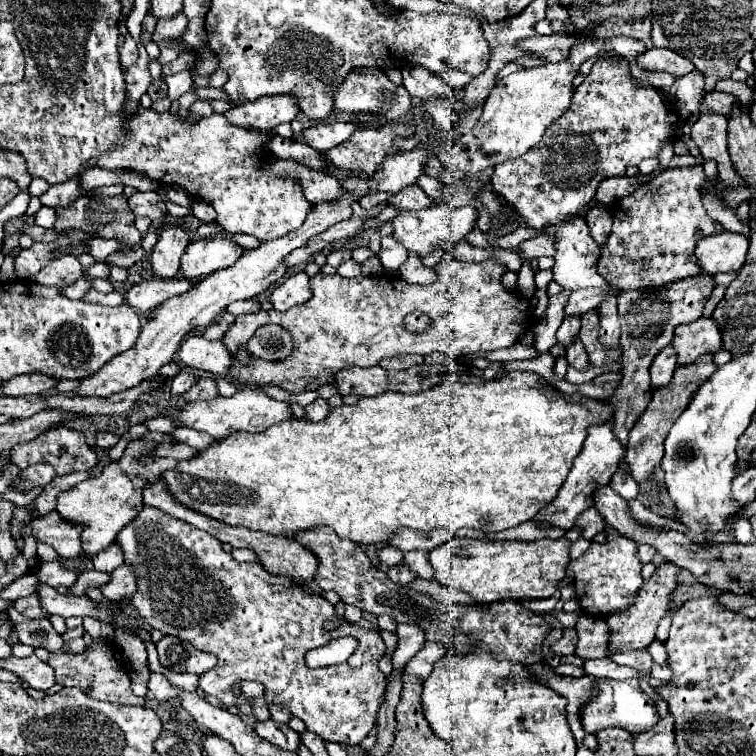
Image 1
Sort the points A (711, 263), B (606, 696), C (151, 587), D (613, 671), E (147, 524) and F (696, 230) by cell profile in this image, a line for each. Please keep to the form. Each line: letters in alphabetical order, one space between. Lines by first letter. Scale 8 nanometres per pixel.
A
B
C E
D
F

